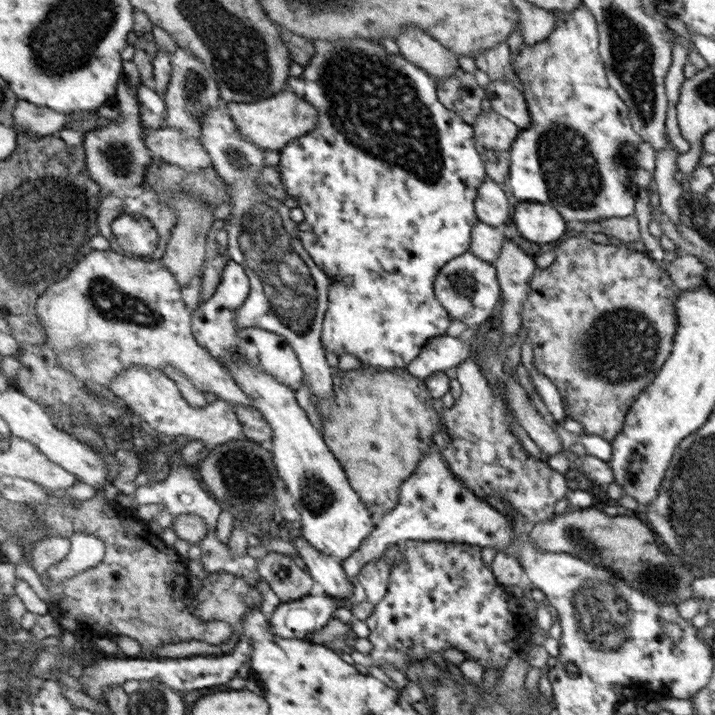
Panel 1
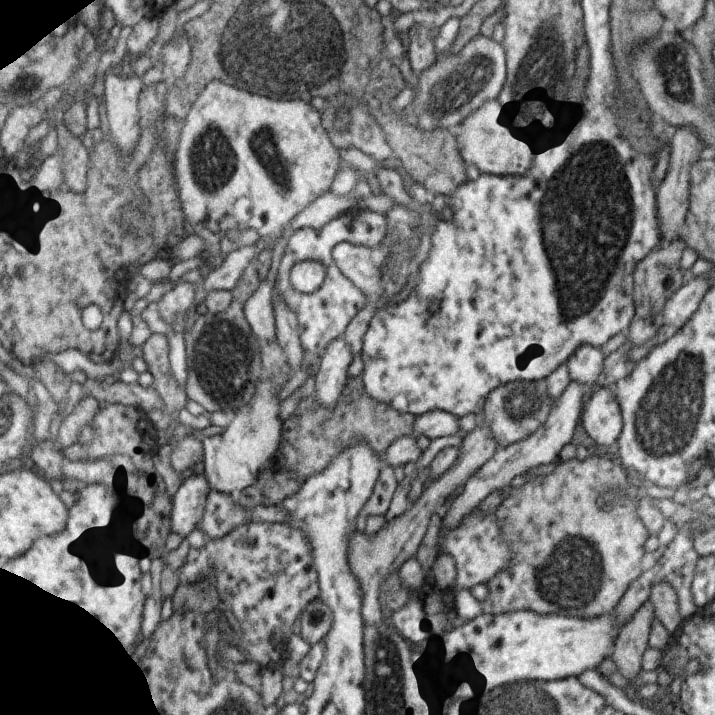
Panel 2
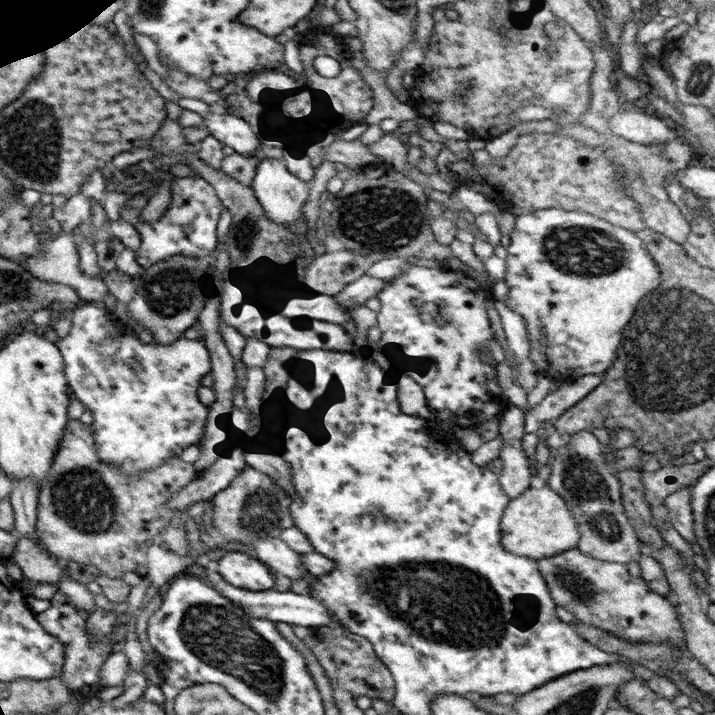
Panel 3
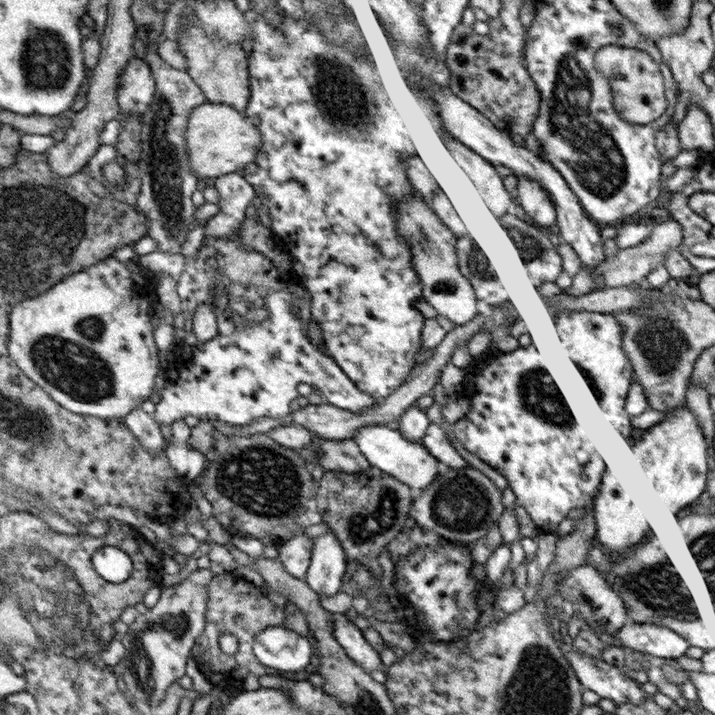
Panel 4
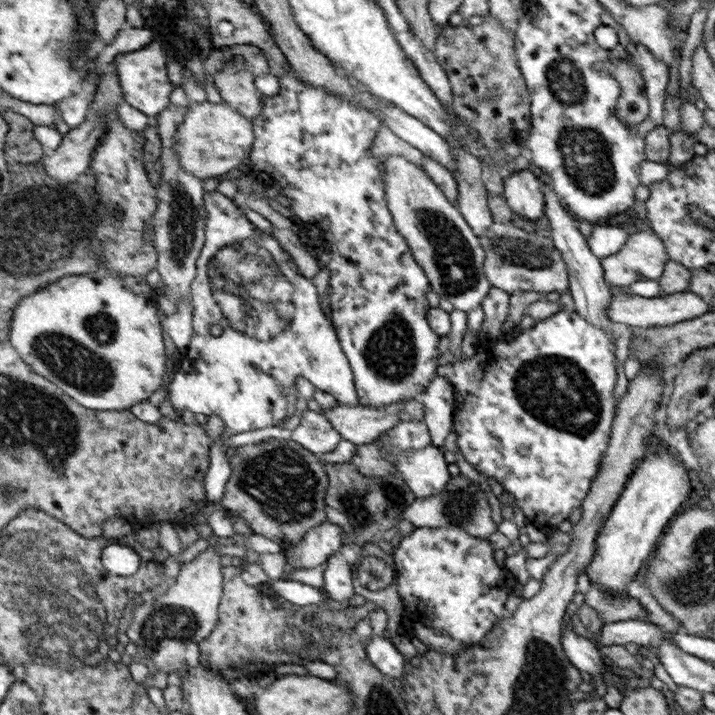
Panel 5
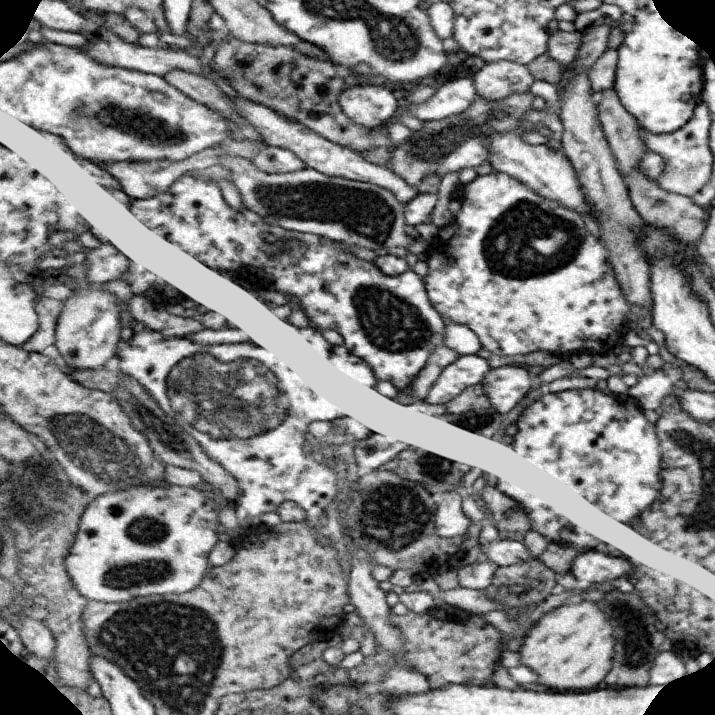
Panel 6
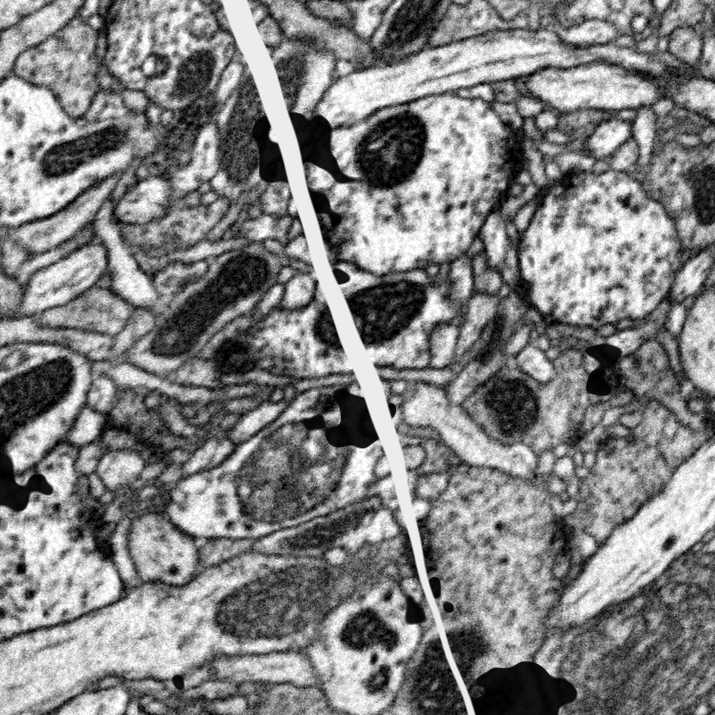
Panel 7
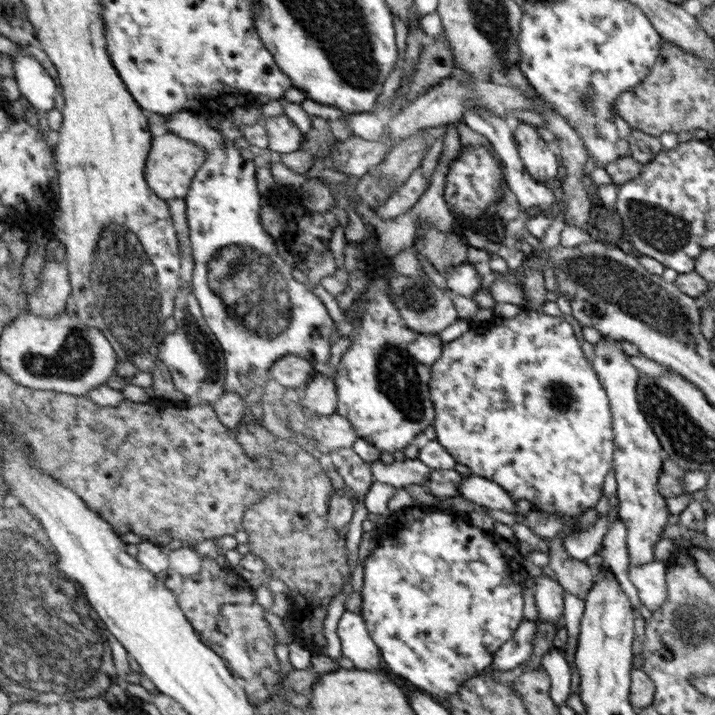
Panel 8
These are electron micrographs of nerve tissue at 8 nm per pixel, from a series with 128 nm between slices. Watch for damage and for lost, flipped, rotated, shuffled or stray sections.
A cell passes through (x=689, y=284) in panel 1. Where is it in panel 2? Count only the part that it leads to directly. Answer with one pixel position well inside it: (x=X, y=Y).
(x=663, y=600)

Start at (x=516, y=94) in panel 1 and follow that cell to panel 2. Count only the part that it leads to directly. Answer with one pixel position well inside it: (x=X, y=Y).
(x=681, y=307)

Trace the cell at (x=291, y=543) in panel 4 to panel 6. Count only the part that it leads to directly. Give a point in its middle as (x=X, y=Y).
(x=452, y=522)

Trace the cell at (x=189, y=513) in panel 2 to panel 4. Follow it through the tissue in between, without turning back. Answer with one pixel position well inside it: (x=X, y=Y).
(x=348, y=637)

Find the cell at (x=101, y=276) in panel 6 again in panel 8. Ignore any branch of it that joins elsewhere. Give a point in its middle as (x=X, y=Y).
(x=284, y=137)

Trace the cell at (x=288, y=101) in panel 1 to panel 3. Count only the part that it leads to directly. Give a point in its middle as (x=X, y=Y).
(x=537, y=524)

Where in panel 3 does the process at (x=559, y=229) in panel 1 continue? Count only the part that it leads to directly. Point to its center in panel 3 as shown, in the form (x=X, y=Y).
(x=238, y=569)

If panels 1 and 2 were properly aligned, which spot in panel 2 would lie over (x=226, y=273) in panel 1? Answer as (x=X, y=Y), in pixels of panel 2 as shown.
(x=365, y=214)

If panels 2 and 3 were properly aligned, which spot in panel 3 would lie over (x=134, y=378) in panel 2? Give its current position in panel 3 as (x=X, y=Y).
(x=390, y=125)

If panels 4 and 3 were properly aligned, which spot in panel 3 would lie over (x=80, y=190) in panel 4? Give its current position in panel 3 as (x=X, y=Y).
(x=650, y=416)

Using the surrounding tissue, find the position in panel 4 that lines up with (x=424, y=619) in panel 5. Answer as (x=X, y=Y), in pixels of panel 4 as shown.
(x=415, y=624)

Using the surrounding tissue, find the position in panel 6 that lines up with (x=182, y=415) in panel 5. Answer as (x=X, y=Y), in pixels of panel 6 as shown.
(x=262, y=534)

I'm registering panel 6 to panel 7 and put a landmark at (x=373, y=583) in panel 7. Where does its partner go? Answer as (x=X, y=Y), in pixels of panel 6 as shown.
(x=188, y=525)

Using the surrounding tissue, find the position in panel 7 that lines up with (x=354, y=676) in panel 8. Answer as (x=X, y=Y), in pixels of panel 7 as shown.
(x=683, y=334)

